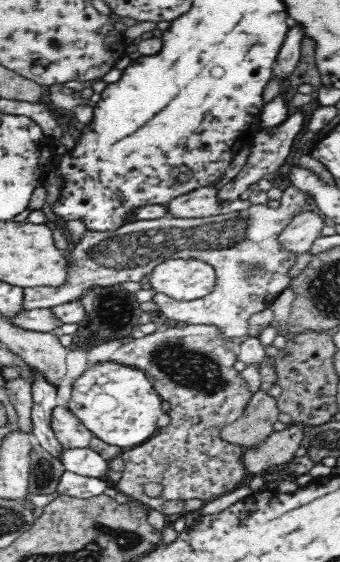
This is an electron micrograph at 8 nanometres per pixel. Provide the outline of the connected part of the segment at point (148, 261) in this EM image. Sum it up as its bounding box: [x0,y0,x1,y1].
[24,186,309,339]

